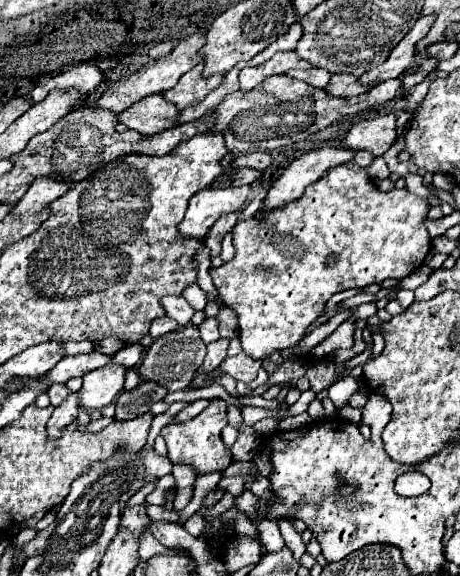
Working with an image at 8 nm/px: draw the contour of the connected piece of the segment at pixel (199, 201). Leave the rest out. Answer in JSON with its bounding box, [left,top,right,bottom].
[180,185,252,237]

